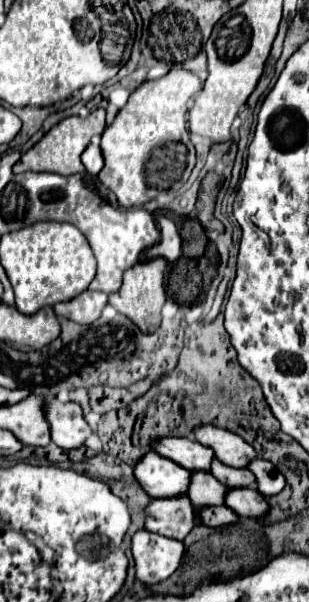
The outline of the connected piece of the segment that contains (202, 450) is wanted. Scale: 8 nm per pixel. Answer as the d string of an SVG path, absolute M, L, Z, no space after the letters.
M164 437L160 441L152 441L152 449L188 471L210 471L210 459L214 457L210 447L186 437Z

